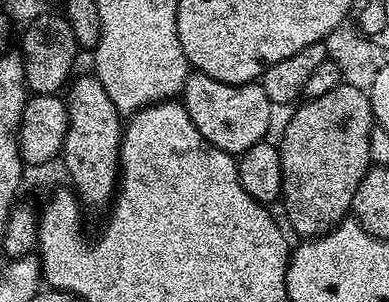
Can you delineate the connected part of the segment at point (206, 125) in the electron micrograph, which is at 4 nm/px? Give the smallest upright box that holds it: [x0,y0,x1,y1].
[179,70,275,152]

